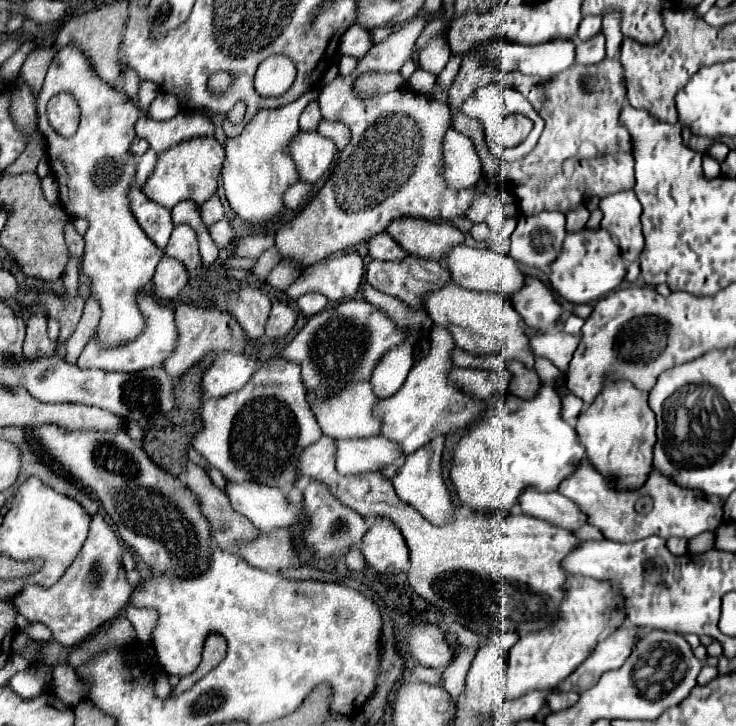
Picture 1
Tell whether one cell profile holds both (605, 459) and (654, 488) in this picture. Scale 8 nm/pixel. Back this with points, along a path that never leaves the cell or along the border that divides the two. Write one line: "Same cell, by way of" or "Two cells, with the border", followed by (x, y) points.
Two cells, with the border (620, 491), (634, 491), (638, 488), (641, 488), (641, 485), (644, 485), (645, 481), (648, 479), (649, 473), (653, 471)

